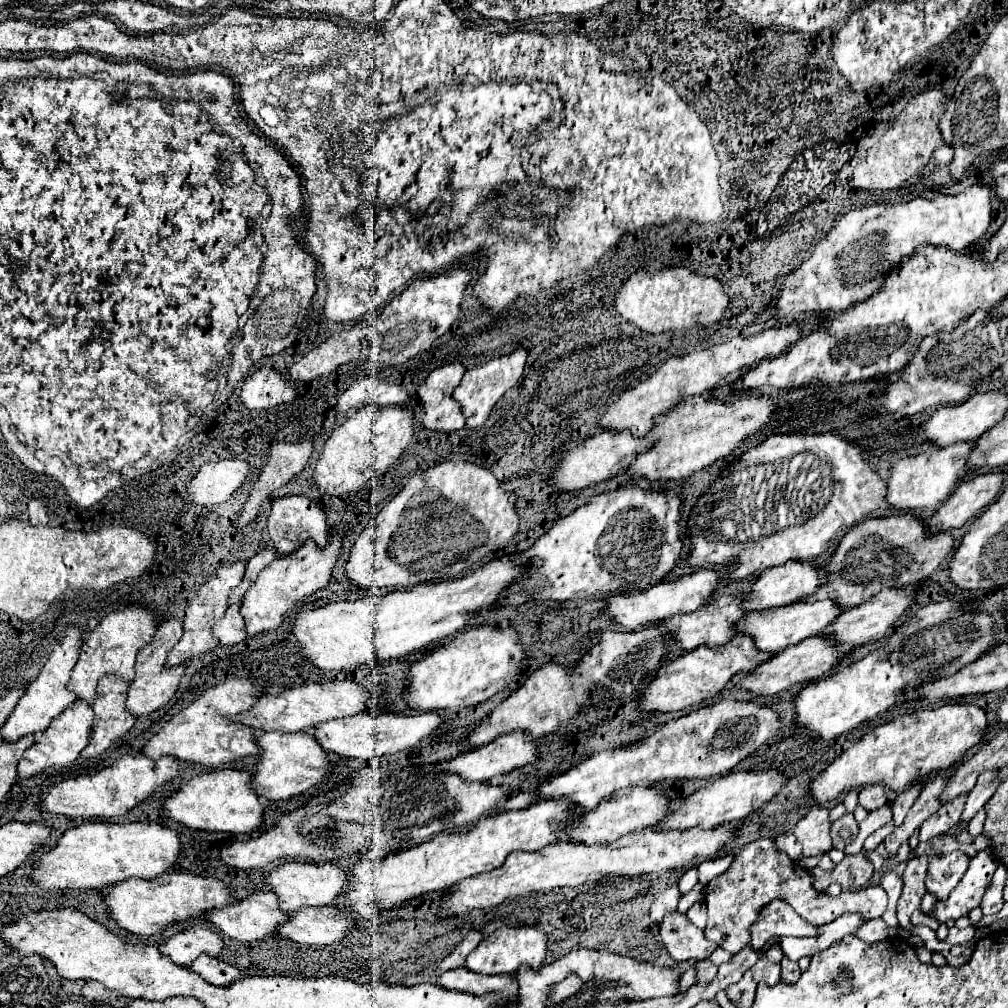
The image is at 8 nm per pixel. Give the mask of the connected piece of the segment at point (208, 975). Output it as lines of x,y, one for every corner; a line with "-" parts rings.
206,954
198,956
198,960
194,960
194,964
190,966
190,970
196,972
196,974
200,974
206,982
210,982
214,986
228,986
234,980
246,976
236,966
226,964
226,962
218,960
218,958
212,958
212,956
206,956

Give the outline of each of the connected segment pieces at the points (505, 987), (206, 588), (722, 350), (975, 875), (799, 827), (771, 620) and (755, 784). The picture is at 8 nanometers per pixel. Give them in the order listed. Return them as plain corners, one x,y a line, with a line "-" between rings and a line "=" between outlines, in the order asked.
466,966
440,972
436,976
436,984
446,988
446,990
472,992
476,996
480,996
484,992
498,992
498,994
506,992
506,996
514,996
518,992
518,986
514,984
514,980
510,980
508,974
482,976
482,974
470,972
=
238,560
238,562
222,562
216,570
216,574
202,584
202,588
198,590
196,598
192,600
192,604
186,610
186,618
184,618
184,634
182,638
174,644
172,652
168,652
168,666
176,666
182,664
186,660
192,660
196,656
200,656
204,650
210,650
218,644
218,638
212,636
212,626
216,624
218,618
224,616
224,612
228,610
228,598
230,592
240,584
242,576
244,576
244,568
246,568
246,560
=
790,324
790,326
766,330
758,336
750,336
750,338
734,338
724,344
712,346
708,350
692,352
688,356
670,358
660,366
660,370
656,370
652,376
648,376
644,382
638,384
638,386
646,386
646,392
638,392
638,388
624,392
616,402
612,402
606,408
606,412
598,420
600,422
598,426
604,430
612,430
612,432
630,430
630,434
636,438
646,436
652,430
654,418
658,414
668,412
668,408
676,406
678,402
682,402
688,396
712,390
716,386
716,382
720,382
722,378
726,378
732,372
740,372
764,358
776,358
776,356
784,354
788,350
788,346
794,344
798,338
800,338
800,326
=
984,850
978,856
974,856
964,878
952,890
948,900
936,902
930,916
944,924
948,920
958,920
960,916
966,916
972,908
980,906
980,900
992,882
996,866
998,860
994,860
994,854
990,850
=
812,806
792,828
794,836
802,844
804,856
816,856
820,852
828,852
832,848
830,840
830,826
832,820
828,816
828,808
=
824,600
824,602
796,602
796,604
788,604
788,606
780,606
780,608
770,608
770,610
760,610
760,612
750,612
746,618
742,618
736,624
736,630
750,636
754,640
754,646
762,652
782,652
788,646
794,646
806,638
818,636
822,634
830,622
834,618
838,618
838,614
842,614
844,610
834,606
832,600
=
732,770
728,776
716,778
712,784
684,798
682,804
674,808
670,816
666,816
666,820
662,820
662,826
658,830
690,830
694,826
718,828
718,824
736,824
754,810
758,810
760,806
764,806
766,802
770,802
772,796
776,796
784,788
786,780
788,776
780,770
768,770
768,772

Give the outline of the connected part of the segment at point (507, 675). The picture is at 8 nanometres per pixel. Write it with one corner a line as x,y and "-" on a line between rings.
476,626
466,632
460,632
448,644
434,648
430,654
426,654
424,660
416,660
404,676
402,698
406,700
410,710
422,710
422,712
440,708
474,708
492,698
494,694
498,694
500,690
504,690
516,676
516,664
522,662
524,658
526,654
522,650
522,640
514,628
500,630
492,626

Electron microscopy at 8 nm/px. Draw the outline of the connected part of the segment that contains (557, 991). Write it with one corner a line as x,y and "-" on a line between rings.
568,976
564,982
560,982
560,984
556,984
556,986
552,988
552,1000
560,1002
560,1000
576,994
580,988
582,988
582,982
578,982
576,976

